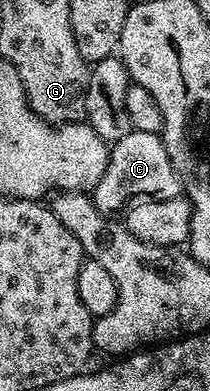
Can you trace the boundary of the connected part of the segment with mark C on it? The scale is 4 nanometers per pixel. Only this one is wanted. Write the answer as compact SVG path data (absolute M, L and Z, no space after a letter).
M131 129L130 133L110 146L108 168L100 176L100 184L92 192L96 208L107 216L125 211L135 200L152 196L153 201L172 200L183 193L184 187L178 171L174 169L166 146L157 133L146 134L144 131Z

